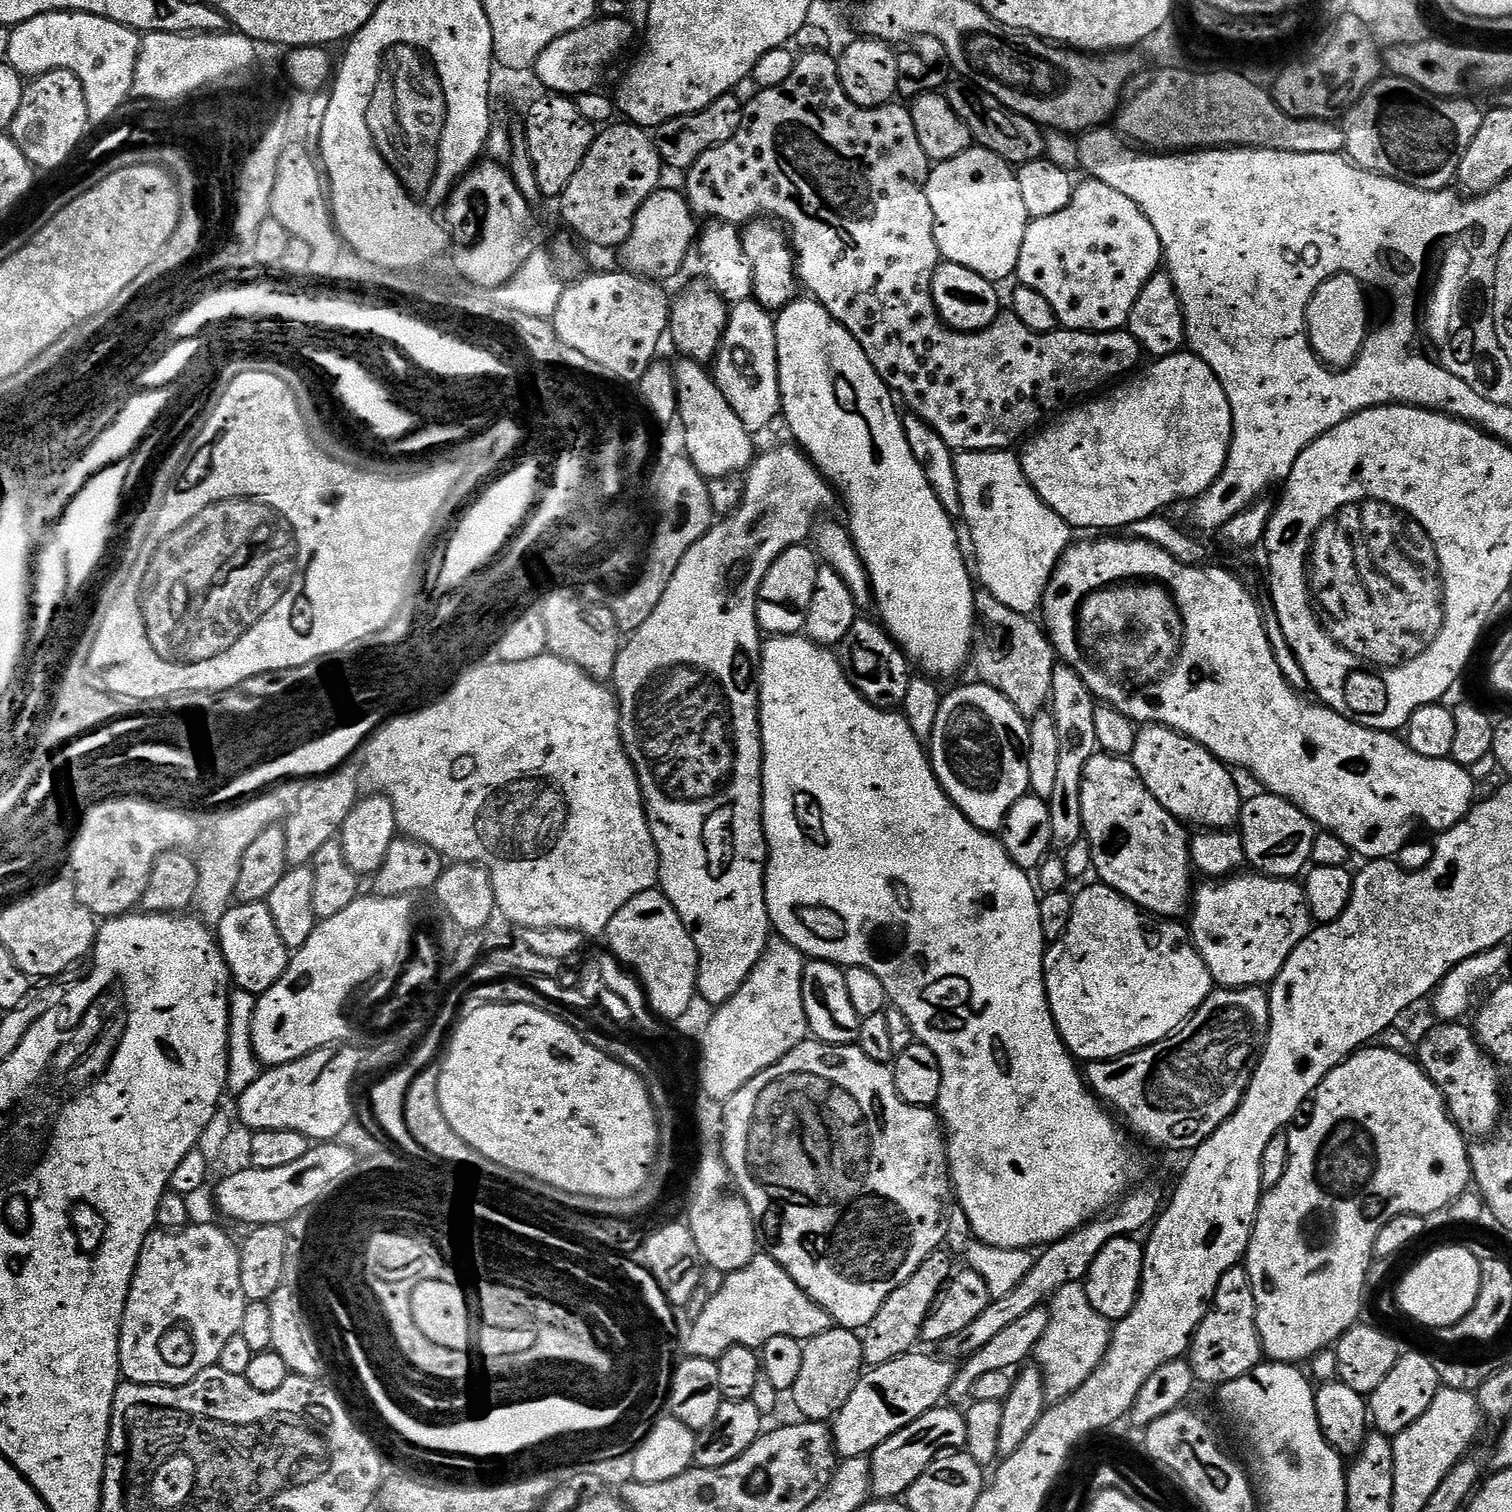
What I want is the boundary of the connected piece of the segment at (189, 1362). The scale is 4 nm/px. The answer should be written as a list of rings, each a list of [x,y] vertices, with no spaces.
[[[189,1223],[188,1227],[182,1228],[178,1232],[153,1230],[142,1246],[140,1257],[138,1258],[138,1266],[134,1270],[128,1301],[124,1307],[124,1317],[120,1323],[120,1371],[125,1381],[133,1384],[165,1384],[167,1388],[177,1388],[183,1384],[189,1384],[194,1377],[202,1374],[202,1370],[217,1367],[226,1342],[230,1342],[230,1338],[240,1335],[242,1318],[246,1315],[246,1306],[250,1303],[242,1290],[240,1244],[237,1241],[232,1241],[216,1224],[196,1223]]]

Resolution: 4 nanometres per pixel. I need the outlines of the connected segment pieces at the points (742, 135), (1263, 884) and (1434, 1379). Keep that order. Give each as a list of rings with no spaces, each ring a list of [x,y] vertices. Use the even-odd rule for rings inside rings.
[[[805,51],[797,59],[790,78],[786,78],[786,82],[782,82],[782,86],[762,88],[752,101],[744,104],[744,117],[738,134],[734,134],[734,138],[730,138],[730,142],[722,142],[710,150],[706,150],[706,154],[698,157],[692,167],[687,169],[686,197],[695,215],[700,218],[730,222],[737,226],[750,224],[753,220],[764,217],[771,218],[786,226],[790,233],[790,243],[796,258],[796,275],[799,283],[803,287],[804,284],[808,287],[807,295],[821,304],[842,326],[846,326],[846,330],[850,330],[850,334],[854,334],[858,346],[862,346],[862,350],[866,350],[866,358],[870,358],[870,362],[882,378],[882,382],[886,382],[886,386],[891,388],[901,401],[904,399],[912,407],[909,409],[915,415],[922,417],[940,435],[942,442],[946,442],[946,446],[950,446],[957,453],[1003,452],[1011,449],[1013,447],[1011,444],[1018,443],[1017,445],[1019,445],[1033,429],[1045,423],[1044,415],[1047,412],[1052,412],[1055,408],[1060,407],[1063,409],[1065,407],[1063,404],[1067,400],[1072,400],[1075,396],[1085,395],[1084,397],[1087,397],[1089,394],[1127,377],[1133,371],[1131,368],[1139,362],[1140,356],[1142,357],[1140,343],[1127,330],[1114,332],[1069,332],[1067,330],[1035,332],[1022,326],[1022,322],[1018,322],[1018,318],[1010,310],[997,316],[995,322],[988,328],[983,328],[981,332],[957,332],[949,329],[948,325],[940,319],[940,312],[932,297],[934,270],[937,264],[941,263],[942,257],[938,250],[938,242],[934,238],[934,214],[930,210],[930,202],[924,189],[928,184],[930,161],[926,150],[922,150],[922,142],[918,142],[918,130],[914,130],[911,111],[905,105],[903,108],[902,105],[896,104],[897,102],[889,102],[880,108],[858,106],[846,94],[840,81],[840,66],[837,57],[832,55],[831,51]]]
[[[1233,874],[1215,882],[1204,882],[1194,892],[1194,903],[1190,908],[1190,931],[1192,943],[1200,952],[1206,970],[1210,970],[1213,981],[1220,988],[1258,988],[1271,985],[1282,970],[1286,958],[1312,931],[1314,921],[1303,887],[1295,879],[1263,874]]]
[[[1405,1351],[1394,1366],[1394,1370],[1386,1374],[1382,1386],[1378,1386],[1378,1390],[1374,1390],[1368,1400],[1370,1420],[1375,1431],[1383,1432],[1389,1438],[1395,1438],[1399,1432],[1406,1430],[1406,1426],[1418,1422],[1418,1418],[1426,1414],[1426,1409],[1430,1406],[1430,1402],[1434,1402],[1441,1387],[1438,1370],[1434,1370],[1432,1356]]]

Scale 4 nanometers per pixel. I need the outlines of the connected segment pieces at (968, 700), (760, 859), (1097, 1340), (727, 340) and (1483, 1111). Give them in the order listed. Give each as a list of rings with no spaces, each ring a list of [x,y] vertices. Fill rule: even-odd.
[[[973,682],[956,688],[945,695],[938,706],[938,722],[930,741],[932,769],[944,793],[966,814],[975,828],[983,832],[999,833],[1004,827],[1004,815],[1018,802],[1018,798],[1029,795],[1030,770],[1028,769],[1028,720],[998,694],[989,684]]]
[[[791,443],[781,448],[772,448],[753,459],[747,469],[744,481],[744,496],[740,499],[740,507],[733,510],[732,515],[723,517],[713,523],[711,530],[702,537],[690,550],[686,550],[686,558],[678,566],[674,578],[670,578],[670,586],[666,586],[666,594],[662,594],[662,602],[654,609],[654,614],[646,618],[643,626],[627,637],[616,660],[616,669],[612,671],[611,683],[614,695],[620,705],[620,742],[624,752],[630,758],[634,770],[638,774],[640,789],[644,795],[644,809],[648,815],[650,834],[654,838],[654,846],[660,855],[659,891],[678,910],[678,918],[682,918],[682,926],[694,938],[694,946],[698,950],[700,965],[696,975],[696,991],[699,999],[711,1006],[725,1004],[738,990],[758,966],[762,954],[766,950],[770,933],[773,931],[768,919],[768,907],[764,897],[764,874],[768,870],[768,843],[764,837],[764,747],[760,737],[760,649],[762,633],[760,623],[756,620],[756,591],[760,589],[762,578],[766,578],[766,570],[778,559],[786,549],[795,544],[804,544],[813,535],[814,525],[818,517],[832,503],[837,503],[838,496],[824,475],[816,469],[815,464],[804,455],[799,447]]]
[[[1083,1283],[1062,1286],[1050,1301],[1046,1334],[1042,1334],[1034,1353],[1034,1364],[1044,1379],[1048,1401],[1065,1400],[1074,1394],[1098,1370],[1111,1340],[1110,1322],[1090,1306]]]
[[[755,299],[731,305],[728,325],[714,357],[715,364],[716,385],[722,390],[726,402],[730,402],[734,414],[742,418],[742,426],[746,426],[753,434],[763,433],[774,417],[782,412],[776,322],[773,313],[760,307]]]
[[[1436,1022],[1433,1028],[1415,1045],[1414,1059],[1438,1086],[1452,1121],[1461,1132],[1472,1138],[1488,1138],[1497,1131],[1504,1096],[1500,1093],[1502,1069],[1476,1041],[1476,1033],[1464,1022]],[[1472,1135],[1472,1136],[1471,1136]]]

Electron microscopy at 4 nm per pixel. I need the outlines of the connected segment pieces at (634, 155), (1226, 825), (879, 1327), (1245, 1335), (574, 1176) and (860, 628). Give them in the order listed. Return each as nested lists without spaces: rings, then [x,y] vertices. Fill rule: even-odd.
[[[627,122],[615,124],[605,127],[601,131],[605,132],[593,139],[582,166],[578,166],[578,174],[570,178],[566,190],[558,197],[560,216],[573,228],[571,231],[611,250],[627,241],[639,208],[660,188],[662,169],[656,141],[645,129]]]
[[[1160,724],[1141,727],[1137,731],[1130,759],[1146,790],[1150,790],[1150,794],[1158,798],[1160,805],[1185,825],[1197,824],[1195,827],[1200,830],[1228,830],[1239,821],[1242,795],[1240,796],[1240,788],[1236,785],[1235,778],[1231,776],[1233,773],[1229,765],[1217,760],[1201,744],[1186,738],[1181,732],[1164,728]]]
[[[944,1250],[931,1252],[926,1262],[922,1262],[922,1266],[918,1266],[918,1270],[914,1270],[914,1274],[910,1274],[910,1278],[906,1278],[906,1282],[902,1282],[902,1286],[898,1286],[890,1298],[886,1298],[886,1302],[882,1302],[882,1310],[878,1310],[878,1314],[874,1314],[874,1318],[870,1318],[868,1325],[862,1329],[860,1340],[865,1365],[885,1364],[913,1351],[921,1343],[920,1331],[932,1304],[953,1275],[951,1258]]]
[[[1237,1266],[1222,1274],[1216,1296],[1212,1299],[1206,1318],[1192,1336],[1192,1347],[1186,1357],[1192,1365],[1192,1374],[1197,1381],[1219,1386],[1234,1378],[1242,1378],[1253,1372],[1262,1360],[1254,1290],[1250,1286],[1247,1267]]]
[[[481,1004],[471,1010],[473,1012],[461,1024],[459,1021],[455,1025],[447,1041],[446,1051],[443,1053],[444,1064],[442,1063],[438,1078],[438,1098],[442,1102],[442,1114],[446,1114],[446,1122],[454,1126],[457,1134],[490,1162],[511,1172],[534,1178],[539,1184],[566,1190],[566,1194],[586,1194],[590,1198],[630,1198],[630,1194],[642,1190],[654,1171],[652,1163],[656,1160],[656,1152],[661,1151],[660,1123],[656,1121],[656,1111],[643,1076],[622,1066],[622,1062],[608,1055],[604,1048],[587,1044],[584,1037],[559,1015],[521,1004]]]
[[[858,618],[846,638],[838,646],[838,655],[848,681],[868,702],[876,708],[899,709],[906,698],[909,682],[912,679],[911,663],[883,627],[868,620]]]

